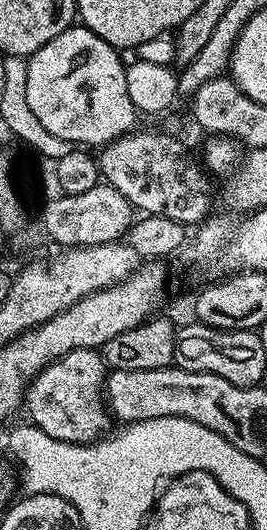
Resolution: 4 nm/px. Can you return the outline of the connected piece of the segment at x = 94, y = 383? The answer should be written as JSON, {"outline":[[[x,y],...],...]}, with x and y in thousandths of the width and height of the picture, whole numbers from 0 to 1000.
{"outline":[[[363,658],[262,660],[262,668],[172,689],[105,726],[97,772],[120,783],[116,798],[187,819],[187,826],[251,838],[337,838],[378,828],[427,800],[397,768],[393,715],[390,674]]]}

